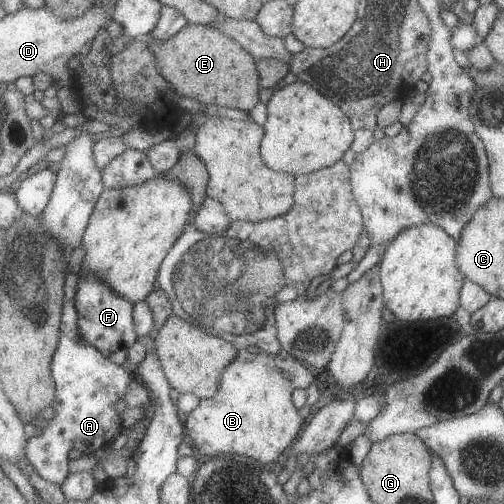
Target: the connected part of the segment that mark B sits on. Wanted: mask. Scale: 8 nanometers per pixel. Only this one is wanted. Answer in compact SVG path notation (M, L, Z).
M240 349L237 358L224 370L220 381L219 392L213 398L202 399L199 406L186 416L187 441L207 459L217 455L245 455L257 459L264 466L279 460L305 428L305 420L301 418L299 409L293 406L293 392L315 382L314 369L285 349L276 355L265 352L252 354L249 350Z

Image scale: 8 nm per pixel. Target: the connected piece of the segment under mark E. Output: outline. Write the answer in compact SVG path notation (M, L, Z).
M189 23L185 29L169 38L169 40L159 40L148 37L149 48L157 57L157 62L161 76L170 82L171 88L179 95L197 100L203 106L221 105L232 109L241 109L246 113L257 106L259 102L260 74L253 57L239 42L233 40L221 29L211 25L199 23Z

